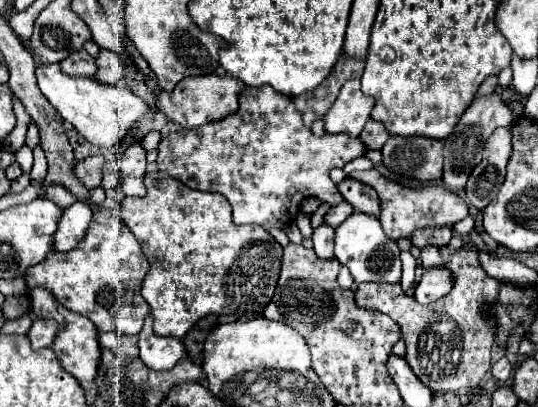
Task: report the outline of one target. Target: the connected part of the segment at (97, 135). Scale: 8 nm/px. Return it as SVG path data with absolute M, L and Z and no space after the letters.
M25 42L25 48L35 58L35 76L41 94L51 102L51 106L63 116L63 120L71 122L79 134L83 134L91 144L111 148L117 146L123 136L133 128L143 112L147 112L147 104L137 98L129 88L123 86L103 86L95 82L93 76L69 76L63 74L59 64L41 64L31 42Z

